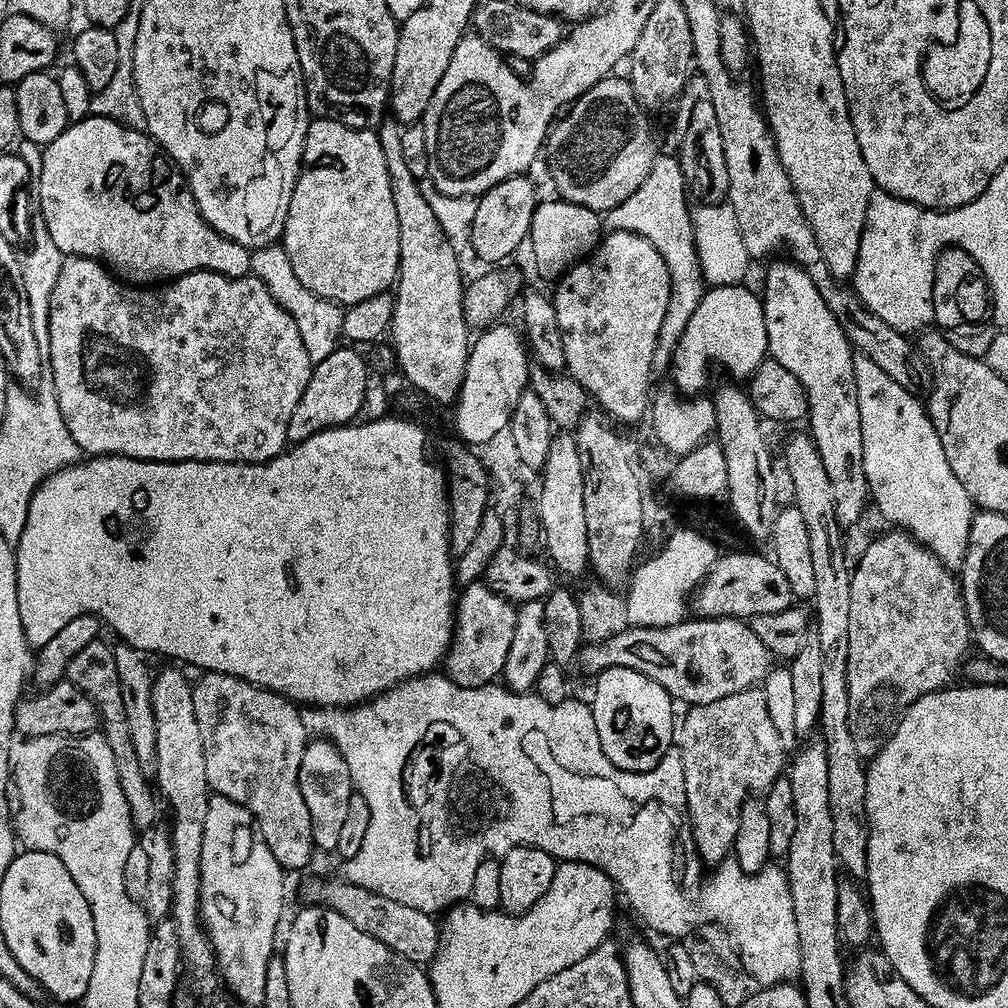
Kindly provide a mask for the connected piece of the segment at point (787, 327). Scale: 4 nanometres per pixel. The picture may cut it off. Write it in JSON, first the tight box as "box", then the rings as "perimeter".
{"box":[762,259,870,530],"perimeter":[[[791,259],[779,260],[769,266],[762,291],[768,350],[771,359],[786,366],[806,390],[806,420],[812,423],[810,435],[818,446],[826,474],[830,474],[830,490],[834,490],[840,527],[849,530],[863,518],[864,507],[870,504],[864,465],[862,410],[858,406],[856,356],[838,318],[834,318],[830,306],[826,306],[826,298],[818,294],[818,286],[814,286],[810,274]]]}

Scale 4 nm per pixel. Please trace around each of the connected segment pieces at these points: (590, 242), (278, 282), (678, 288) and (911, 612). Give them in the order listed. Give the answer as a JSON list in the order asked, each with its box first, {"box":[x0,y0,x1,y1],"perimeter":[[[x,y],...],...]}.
[{"box":[529,201,604,282],"perimeter":[[[568,201],[539,203],[529,236],[539,274],[553,282],[561,279],[568,269],[587,259],[595,251],[603,236],[604,222],[599,213]]]},{"box":[252,246,345,365],"perimeter":[[[269,246],[258,248],[252,252],[252,275],[257,276],[267,286],[270,294],[298,322],[298,331],[302,333],[302,342],[306,342],[306,354],[310,354],[313,365],[326,362],[330,354],[341,347],[344,334],[345,309],[321,296],[315,296],[302,282],[298,282],[298,274],[294,274],[294,266],[290,266],[290,258],[283,246]]]},{"box":[606,155,706,377],"perimeter":[[[661,155],[654,162],[654,170],[650,176],[622,206],[607,213],[606,228],[609,233],[629,232],[638,234],[662,254],[666,266],[670,270],[672,279],[672,297],[668,306],[668,317],[662,322],[662,334],[654,350],[653,377],[667,377],[672,371],[672,359],[678,350],[678,342],[682,342],[682,334],[686,334],[686,326],[690,326],[690,318],[694,318],[694,310],[702,302],[706,291],[706,281],[702,274],[702,266],[698,258],[696,245],[696,231],[692,225],[692,208],[690,207],[690,193],[679,159],[675,155]]]},{"box":[848,530,974,762],"perimeter":[[[892,530],[889,536],[876,540],[864,552],[860,565],[855,565],[852,574],[852,589],[850,590],[850,670],[848,681],[850,682],[850,730],[854,734],[854,746],[858,748],[858,754],[865,762],[871,761],[884,749],[889,736],[896,730],[903,715],[908,709],[914,707],[919,700],[926,698],[935,692],[943,692],[953,683],[956,675],[961,675],[966,661],[974,648],[972,627],[968,621],[968,611],[964,605],[964,594],[957,577],[949,572],[946,565],[936,557],[930,549],[925,548],[913,536],[903,530]]]}]

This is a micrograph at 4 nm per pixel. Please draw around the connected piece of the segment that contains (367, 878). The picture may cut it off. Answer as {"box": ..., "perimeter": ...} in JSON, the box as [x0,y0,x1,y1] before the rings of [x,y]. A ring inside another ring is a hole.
{"box":[300,674,802,986],"perimeter":[[[444,674],[418,675],[411,680],[399,684],[383,692],[375,700],[366,704],[358,704],[354,708],[317,708],[308,706],[300,713],[302,726],[306,726],[309,737],[331,740],[337,750],[346,758],[346,766],[352,775],[355,791],[364,796],[370,808],[370,830],[362,850],[353,860],[343,865],[343,879],[354,886],[362,886],[366,890],[374,890],[374,894],[382,894],[382,898],[391,898],[394,902],[402,902],[402,906],[411,906],[413,910],[422,910],[429,914],[444,914],[448,909],[463,904],[471,897],[474,890],[474,878],[478,874],[478,866],[489,858],[503,858],[515,848],[542,848],[558,862],[575,862],[589,864],[606,873],[617,889],[628,899],[634,911],[640,912],[640,920],[648,928],[661,932],[668,938],[688,938],[693,931],[704,924],[717,924],[725,928],[730,938],[736,943],[744,969],[753,981],[760,986],[786,984],[800,980],[802,970],[802,950],[798,942],[798,918],[794,918],[794,902],[792,891],[788,885],[788,877],[783,867],[768,866],[763,872],[748,875],[735,859],[729,858],[715,869],[716,877],[704,880],[700,875],[706,871],[696,843],[692,837],[692,822],[688,814],[688,795],[686,794],[686,766],[682,762],[679,747],[673,746],[662,758],[662,762],[652,772],[624,772],[602,750],[602,738],[598,738],[598,726],[594,722],[594,714],[587,703],[576,698],[569,698],[565,704],[551,704],[535,694],[513,692],[499,683],[487,684],[484,688],[463,688]]]}

